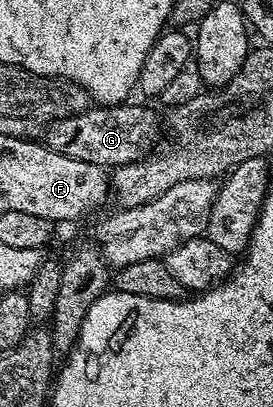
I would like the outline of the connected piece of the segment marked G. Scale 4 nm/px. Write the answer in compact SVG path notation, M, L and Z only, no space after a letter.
M126 101L121 104L97 105L81 114L53 122L44 134L44 142L57 152L76 160L97 164L106 169L116 169L135 162L144 156L149 141L159 127L159 115L145 105Z

